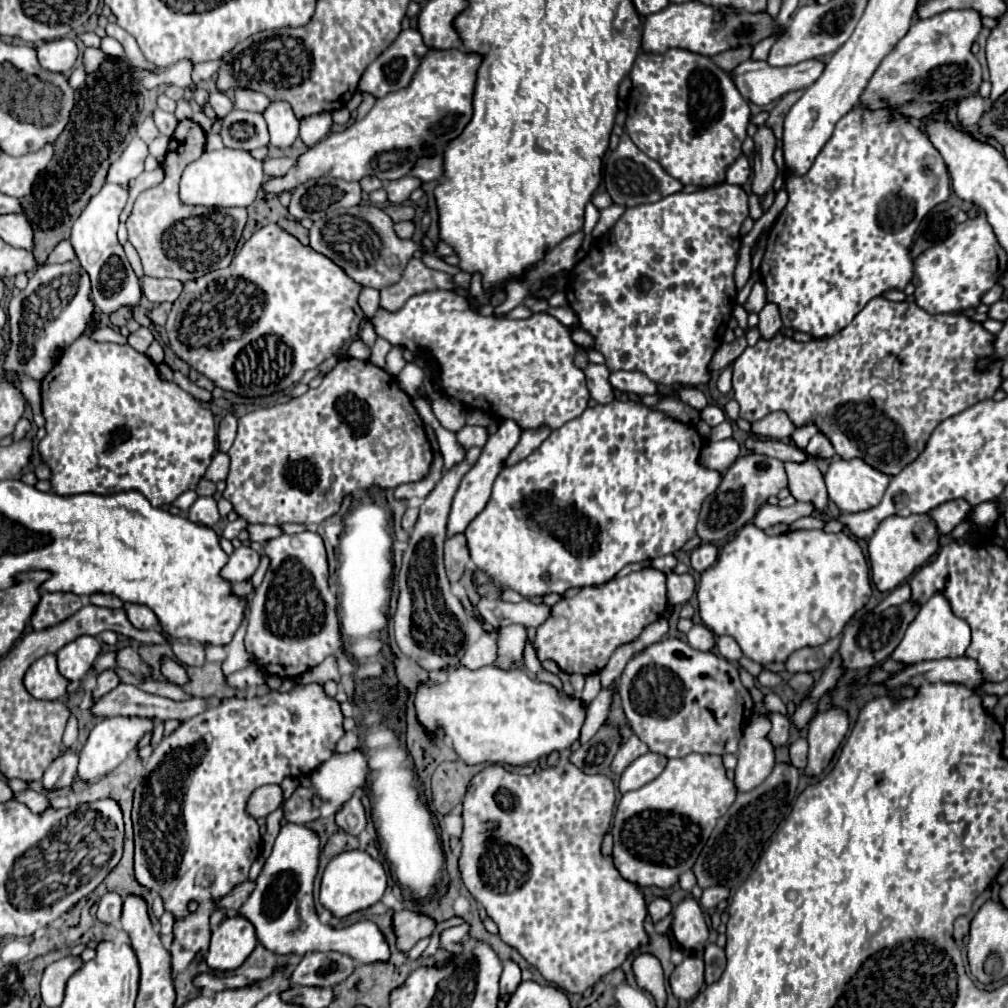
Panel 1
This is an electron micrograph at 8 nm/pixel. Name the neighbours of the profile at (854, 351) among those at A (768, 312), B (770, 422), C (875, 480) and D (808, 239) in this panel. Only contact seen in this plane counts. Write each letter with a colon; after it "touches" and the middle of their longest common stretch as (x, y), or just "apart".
A: touches (772, 336)
B: touches (777, 411)
C: touches (865, 462)
D: touches (850, 322)

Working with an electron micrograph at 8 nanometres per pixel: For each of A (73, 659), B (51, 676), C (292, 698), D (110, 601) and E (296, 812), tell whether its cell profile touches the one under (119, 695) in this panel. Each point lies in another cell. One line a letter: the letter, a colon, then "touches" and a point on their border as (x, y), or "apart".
A: apart
B: apart
C: touches (194, 716)
D: apart
E: apart

